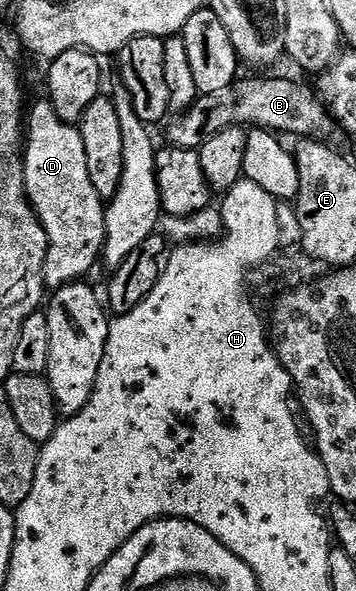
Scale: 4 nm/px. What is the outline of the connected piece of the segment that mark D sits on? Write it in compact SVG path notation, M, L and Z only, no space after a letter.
M42 100L35 104L34 108L29 109L28 119L24 124L24 161L22 163L22 175L26 181L26 195L30 198L30 202L34 205L35 212L38 213L40 224L44 228L44 232L48 236L48 256L44 266L44 276L46 277L46 285L51 291L59 290L62 286L67 286L69 282L77 282L85 279L86 273L93 268L94 265L99 265L100 259L103 257L103 246L106 240L105 218L106 209L104 199L96 192L96 187L92 185L92 176L88 174L88 155L84 152L84 140L80 136L77 125L60 120L60 116L56 114L56 108L52 106L50 101Z

